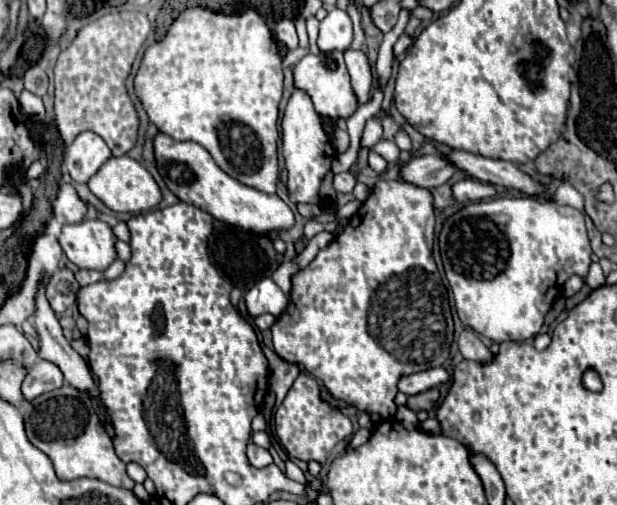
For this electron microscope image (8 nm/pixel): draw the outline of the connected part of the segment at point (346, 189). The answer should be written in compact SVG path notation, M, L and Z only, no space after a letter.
M338 173L334 175L334 189L338 193L352 193L356 185L356 177L352 173Z

